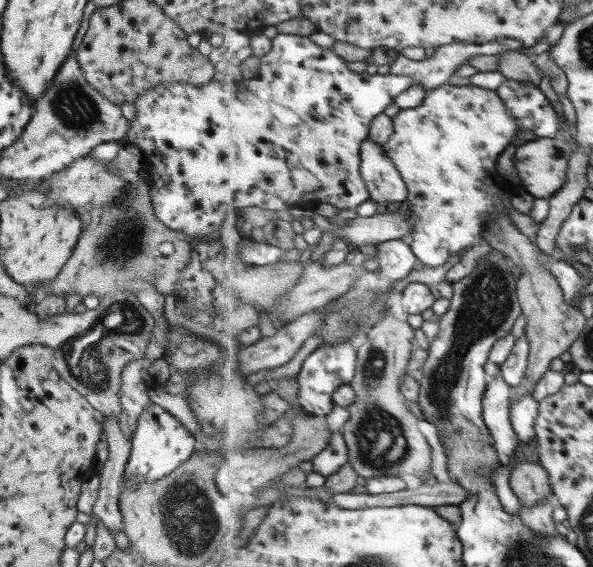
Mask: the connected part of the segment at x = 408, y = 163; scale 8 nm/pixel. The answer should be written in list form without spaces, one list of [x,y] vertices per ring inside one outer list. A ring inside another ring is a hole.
[[[450,84],[429,89],[424,103],[413,109],[401,110],[394,117],[395,133],[383,144],[388,156],[393,160],[402,178],[408,185],[408,201],[413,221],[412,242],[409,244],[417,260],[427,268],[445,265],[451,255],[463,252],[465,247],[472,248],[482,243],[494,242],[490,234],[489,221],[497,215],[508,215],[507,211],[516,209],[519,204],[513,192],[506,192],[497,185],[497,157],[511,145],[517,147],[527,143],[529,136],[512,116],[512,109],[504,102],[497,91],[468,84],[455,86]],[[505,195],[510,207],[503,203]]]

